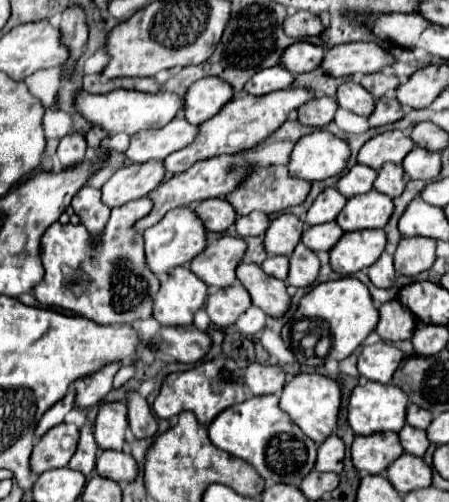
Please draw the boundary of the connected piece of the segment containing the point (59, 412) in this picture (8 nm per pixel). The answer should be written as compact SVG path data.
M69 388L69 394L67 394L63 400L59 400L57 404L53 404L53 406L43 414L43 418L39 420L37 430L35 430L37 436L43 436L49 428L61 424L63 418L65 418L65 414L67 414L73 406L75 406L75 404L73 404L73 388Z

